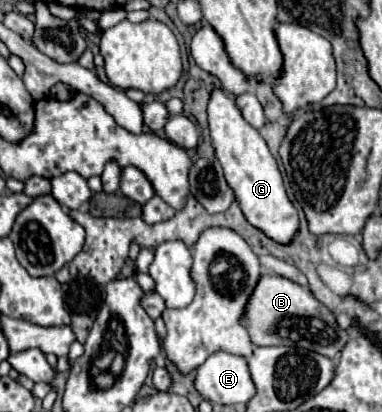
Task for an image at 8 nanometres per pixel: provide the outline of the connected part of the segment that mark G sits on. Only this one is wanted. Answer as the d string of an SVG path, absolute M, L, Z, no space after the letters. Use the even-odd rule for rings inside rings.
M215 88L211 92L207 112L209 112L209 130L211 130L215 154L225 170L225 178L233 188L237 202L241 204L245 218L249 220L249 224L263 230L269 238L281 244L291 242L299 228L299 216L285 192L281 172L277 168L273 154L267 148L267 142L243 118L241 110L235 104L235 98L225 90Z

